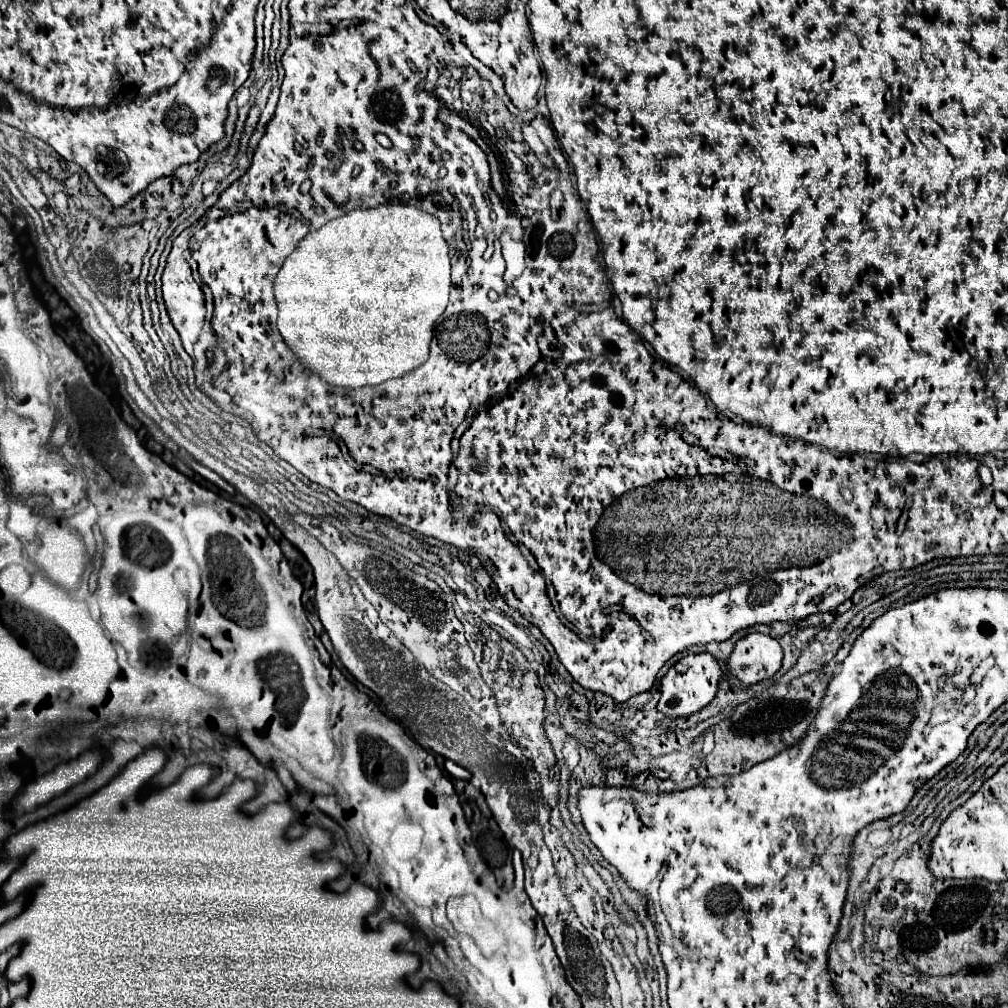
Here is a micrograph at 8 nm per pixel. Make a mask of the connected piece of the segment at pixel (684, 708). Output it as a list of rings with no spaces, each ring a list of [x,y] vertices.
[[[709,653],[699,655],[685,655],[681,657],[661,679],[661,699],[657,709],[669,717],[689,717],[709,705],[717,693],[717,683],[721,675],[721,667],[717,659]]]

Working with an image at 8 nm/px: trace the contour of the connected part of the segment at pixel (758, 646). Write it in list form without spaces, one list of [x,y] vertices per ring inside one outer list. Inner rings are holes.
[[[749,633],[739,639],[727,665],[745,685],[755,685],[772,678],[781,668],[783,651],[777,639],[763,633]]]

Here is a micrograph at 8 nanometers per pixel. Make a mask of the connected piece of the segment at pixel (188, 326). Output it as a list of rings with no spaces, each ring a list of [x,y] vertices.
[[[185,281],[185,293],[173,295],[173,299],[165,299],[167,313],[171,323],[181,335],[181,343],[187,353],[199,341],[199,333],[205,321],[205,301],[203,291],[197,281]]]

